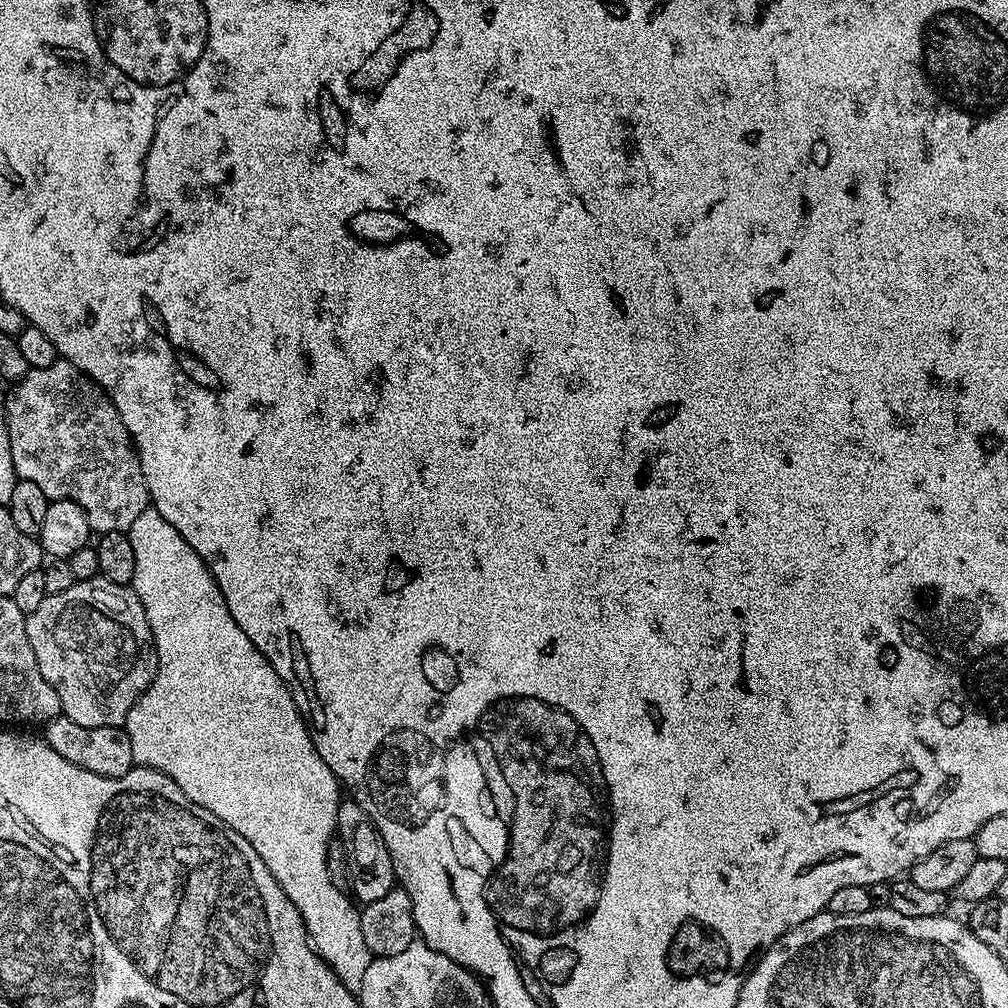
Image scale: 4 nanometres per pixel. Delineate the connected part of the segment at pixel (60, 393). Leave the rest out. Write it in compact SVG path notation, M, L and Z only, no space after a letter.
M57 358L54 366L29 368L22 379L11 385L4 400L2 415L8 423L10 454L17 477L34 482L53 500L73 500L86 510L93 533L127 532L134 518L150 507L146 478L142 474L140 455L128 428L122 422L111 398L88 375L70 361Z

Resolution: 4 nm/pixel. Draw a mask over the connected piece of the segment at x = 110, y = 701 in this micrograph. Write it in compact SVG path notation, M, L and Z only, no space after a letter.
M101 575L95 576L92 580L77 580L74 586L70 586L70 590L62 590L62 594L47 596L42 602L42 606L38 606L38 610L27 613L26 634L30 638L30 646L34 646L34 658L38 658L38 670L42 670L42 678L46 678L46 682L50 682L50 686L54 686L54 690L58 694L61 713L74 718L74 722L78 722L78 726L110 726L111 728L123 726L130 710L156 676L156 644L152 640L150 622L146 618L146 610L138 598L138 594L133 592L129 585L115 584Z

